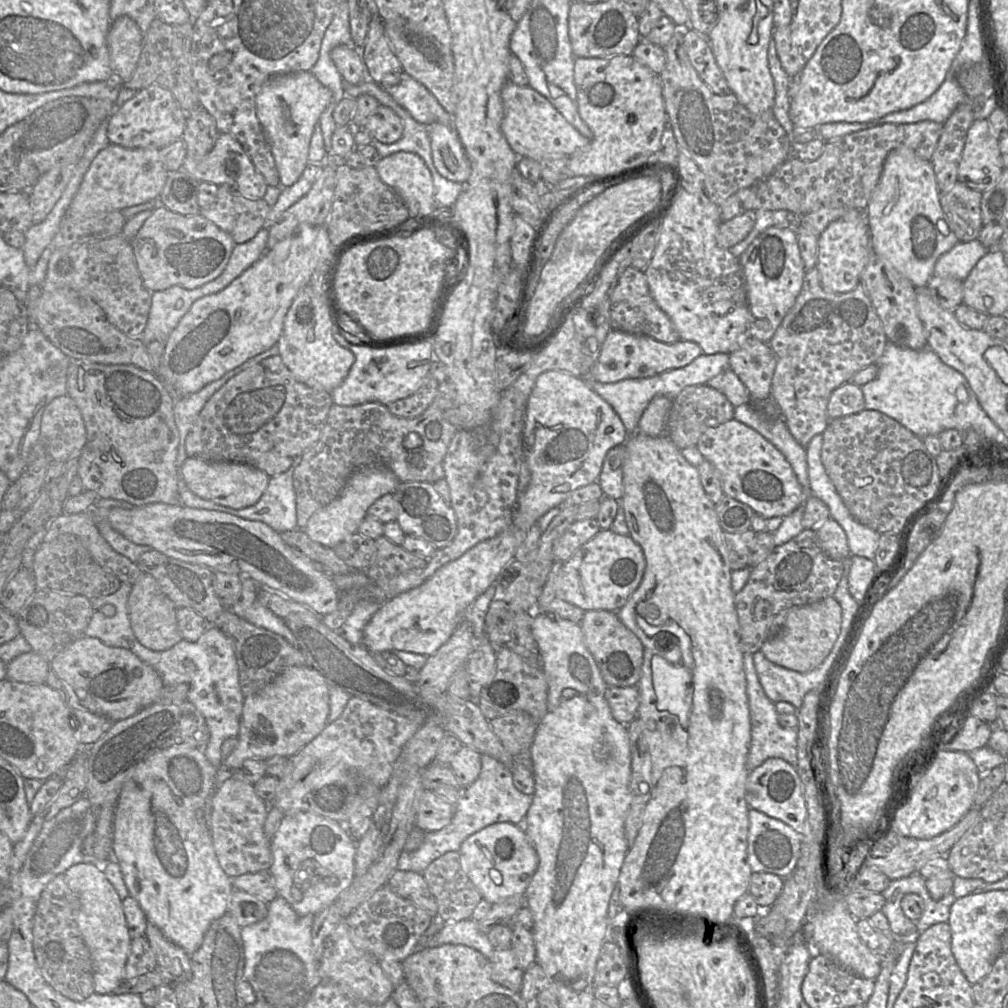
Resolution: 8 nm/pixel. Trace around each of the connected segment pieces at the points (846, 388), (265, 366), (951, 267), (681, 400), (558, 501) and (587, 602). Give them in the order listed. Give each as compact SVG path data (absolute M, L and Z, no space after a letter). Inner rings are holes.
M849 381L831 393L827 405L827 414L829 419L833 420L859 413L864 409L864 397L860 387Z
M278 354L237 373L210 397L186 437L185 449L188 457L242 462L264 471L270 477L276 476L287 471L296 456L302 455L317 442L333 404L331 393L299 382Z
M978 239L958 242L935 262L933 276L964 280L987 249Z
M705 384L688 386L672 402L667 418L666 436L680 450L695 447L706 430L732 420L734 411L735 407L718 390Z
M559 370L541 373L527 400L523 420L523 460L528 466L530 481L526 489L517 496L511 524L497 536L476 544L459 558L443 565L420 586L382 604L364 627L363 646L373 654L395 650L425 656L434 654L448 641L474 600L495 581L503 568L514 558L515 551L527 531L551 508L561 509L571 492L597 482L607 452L625 443L628 436L624 424L612 406L594 392L583 378Z
M611 529L600 530L561 564L556 576L556 591L562 599L583 611L616 612L639 586L645 566L643 551L630 535L619 535Z

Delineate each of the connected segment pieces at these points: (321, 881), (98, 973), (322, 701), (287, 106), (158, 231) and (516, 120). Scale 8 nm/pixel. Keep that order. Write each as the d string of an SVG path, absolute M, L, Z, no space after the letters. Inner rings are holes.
M315 813L284 814L271 839L271 851L272 864L269 870L274 878L278 895L284 897L294 911L301 916L307 914L315 915L334 904L355 877L356 844L348 834L346 825Z
M79 863L71 866L64 873L64 877L69 888L79 899L77 923L93 961L94 992L110 994L124 979L132 938L126 923L122 900L101 867L93 863Z
M292 666L271 682L244 698L238 745L223 758L222 770L232 771L249 758L290 757L313 740L327 725L329 685L324 677L308 666Z
M309 71L277 75L266 81L256 96L256 116L265 134L279 174L280 187L288 188L301 177L308 161L314 127L332 100L332 92Z
M161 206L152 211L131 247L145 287L152 293L179 285L194 289L217 278L225 269L236 243L201 215L184 216Z
M507 82L501 91L501 98L504 107L501 131L518 157L529 157L536 161L551 155L570 157L590 143L590 140L573 127L545 97L531 87Z

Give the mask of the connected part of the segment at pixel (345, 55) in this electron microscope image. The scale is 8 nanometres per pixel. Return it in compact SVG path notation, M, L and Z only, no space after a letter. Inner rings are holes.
M338 45L331 50L330 56L345 83L354 85L367 79L358 49L353 46Z

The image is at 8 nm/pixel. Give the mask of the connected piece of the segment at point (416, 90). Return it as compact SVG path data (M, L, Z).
M404 72L400 82L386 90L416 121L426 126L438 122L454 128L453 117L422 84Z

